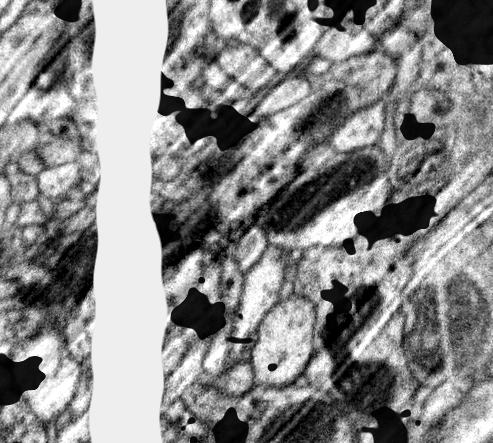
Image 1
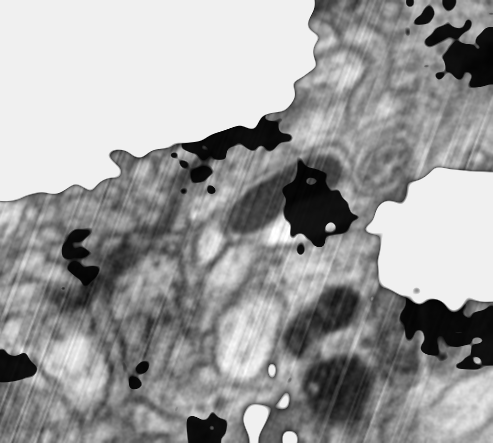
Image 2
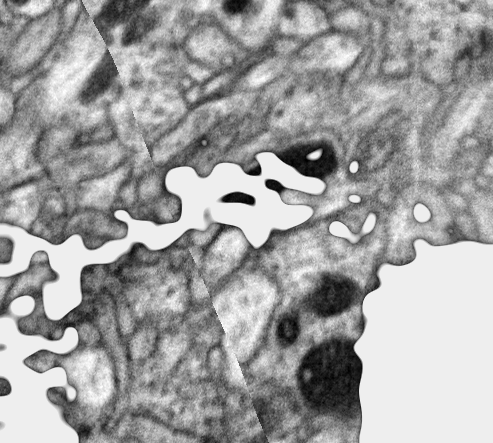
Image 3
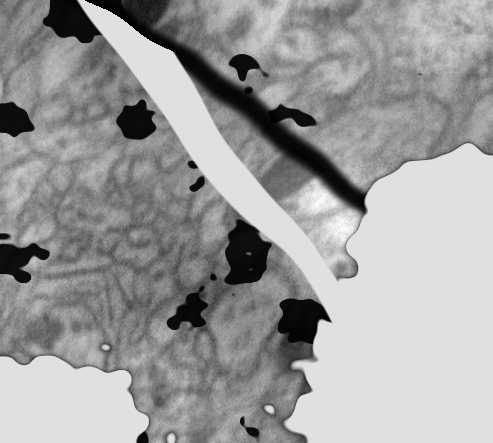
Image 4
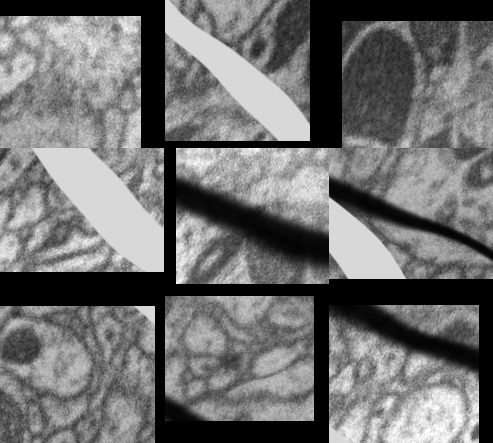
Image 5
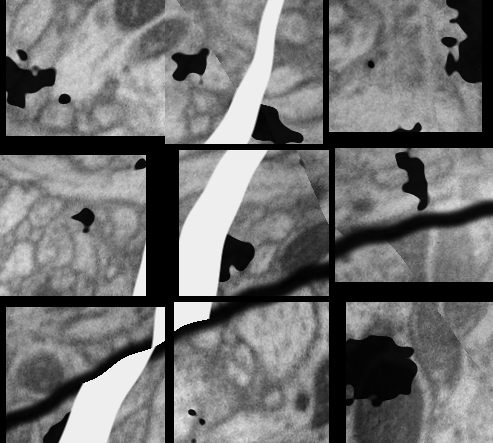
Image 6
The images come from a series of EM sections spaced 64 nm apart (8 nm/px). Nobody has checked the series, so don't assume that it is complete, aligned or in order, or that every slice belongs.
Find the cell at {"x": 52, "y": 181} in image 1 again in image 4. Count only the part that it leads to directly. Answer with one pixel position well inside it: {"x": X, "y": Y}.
{"x": 94, "y": 176}

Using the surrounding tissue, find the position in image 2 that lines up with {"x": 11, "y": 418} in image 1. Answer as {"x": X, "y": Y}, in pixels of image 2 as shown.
{"x": 47, "y": 418}

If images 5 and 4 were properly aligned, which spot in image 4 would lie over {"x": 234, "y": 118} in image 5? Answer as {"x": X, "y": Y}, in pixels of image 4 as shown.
{"x": 252, "y": 422}

